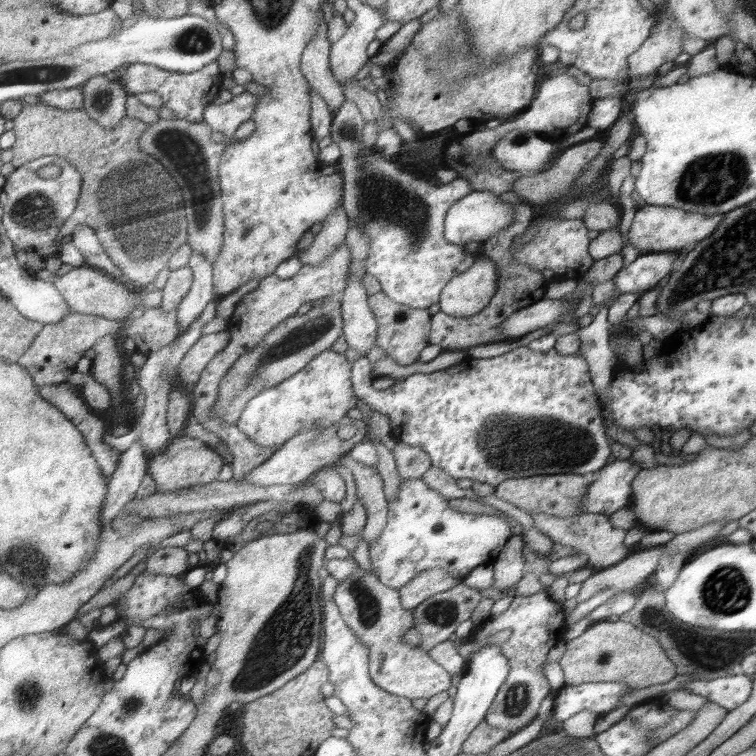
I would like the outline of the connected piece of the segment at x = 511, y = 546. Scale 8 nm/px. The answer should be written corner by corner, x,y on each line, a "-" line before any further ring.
511,536
501,554
493,564
493,594
495,592
511,592
517,582
523,578
525,570
525,552
523,538

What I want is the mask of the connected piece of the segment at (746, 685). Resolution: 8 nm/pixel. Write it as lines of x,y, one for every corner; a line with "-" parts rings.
729,674
729,676
715,678
715,680
693,680
693,682
687,682
681,690
703,696
705,700
729,712
741,706
751,696
753,682
745,674
739,674
739,676

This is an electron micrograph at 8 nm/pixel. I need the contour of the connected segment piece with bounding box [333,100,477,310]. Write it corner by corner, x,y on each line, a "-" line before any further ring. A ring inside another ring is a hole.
347,100
345,108
335,116
333,142
341,146
343,156
339,168
345,178
345,200
353,226
361,228
371,238
371,252
365,260
369,278
381,280
383,292
397,304
417,310
429,310
441,304
445,286
459,274
473,268
477,262
463,244
451,244
445,236
449,210
465,196
477,192
469,178
459,178
441,184
439,180
415,178
415,174
401,170
395,158
385,158
375,148
365,150
367,120
355,102

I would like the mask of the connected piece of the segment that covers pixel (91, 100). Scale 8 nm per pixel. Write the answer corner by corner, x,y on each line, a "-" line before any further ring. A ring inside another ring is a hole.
95,76
81,86
85,90
85,112
97,120
103,128
117,128
129,116
129,90
121,80
109,80
107,76

